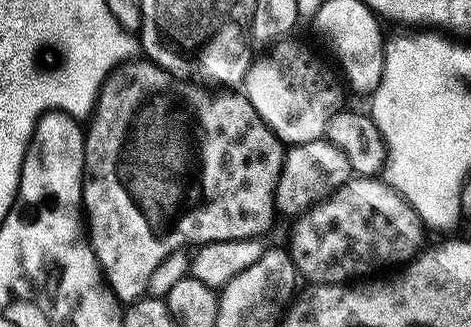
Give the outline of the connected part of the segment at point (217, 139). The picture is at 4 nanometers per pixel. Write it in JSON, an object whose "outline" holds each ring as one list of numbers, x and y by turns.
{"outline":[[140,57,141,59,134,58,132,61,126,61,121,64,120,67,110,71,106,76,104,83,101,85,101,91,97,94,97,101,91,108,91,114,93,114,93,120,90,121,89,127,87,123,87,130,85,131,85,182,83,184,83,215,87,220,87,234,89,242,93,245,93,252,97,255,97,260,101,266,101,270,105,272,105,282,113,291,113,294,117,296,118,300,122,304,128,305,137,302,147,292,148,281,155,269,161,262,164,261,168,255,188,248,188,243,192,245,204,245,207,243,218,243,219,241,231,241,232,239,261,239,265,237,265,234,273,227,273,215,278,214,277,210,277,186,279,185,279,177,281,176,281,170,283,169,283,161,285,160,285,153,287,150,286,144,281,142,281,138,271,130,269,126,263,121,263,117,259,117,259,113,255,113,255,109,250,105,249,98,244,93,235,92,233,89,217,89,219,91,212,95,209,91,204,91,201,87,184,87,182,80,177,77,169,83,169,87,157,88,157,74,159,74,159,68,156,63,150,61,148,58]]}

